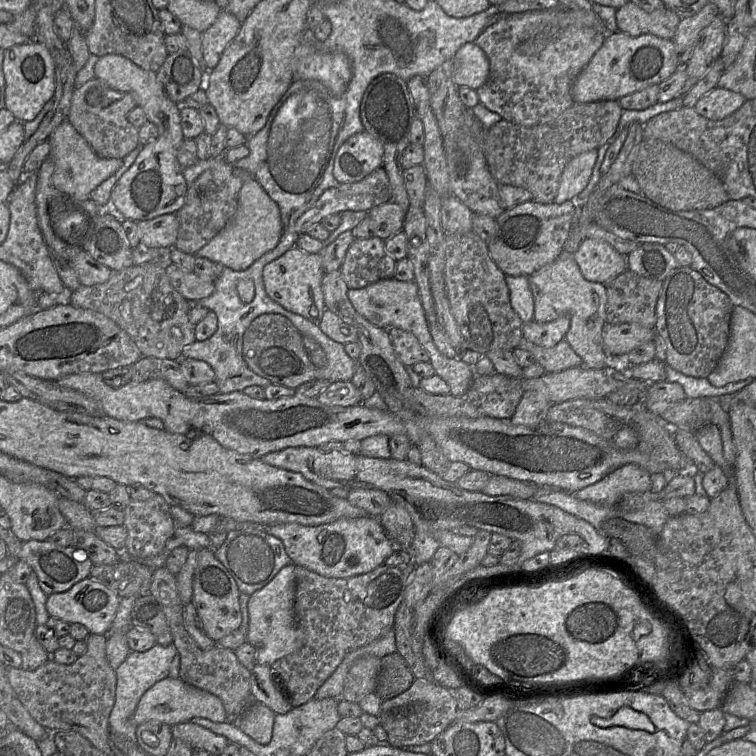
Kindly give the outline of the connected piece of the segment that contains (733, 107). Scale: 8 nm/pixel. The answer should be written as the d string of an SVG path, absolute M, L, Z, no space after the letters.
M715 87L702 96L694 109L701 116L710 120L722 120L737 111L747 99L734 91Z

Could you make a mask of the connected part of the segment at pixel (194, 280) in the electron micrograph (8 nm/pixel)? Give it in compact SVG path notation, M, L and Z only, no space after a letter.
M169 263L165 271L172 287L191 304L198 303L214 292L214 280L205 280L195 272L187 272L174 263Z

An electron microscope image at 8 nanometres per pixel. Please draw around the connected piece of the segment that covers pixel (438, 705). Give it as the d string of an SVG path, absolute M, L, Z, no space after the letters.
M415 679L403 693L381 703L379 723L387 733L387 742L396 748L431 743L456 718L457 704L453 691L434 681Z

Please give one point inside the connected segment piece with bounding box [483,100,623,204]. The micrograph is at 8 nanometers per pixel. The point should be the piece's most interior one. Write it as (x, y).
(533, 157)

